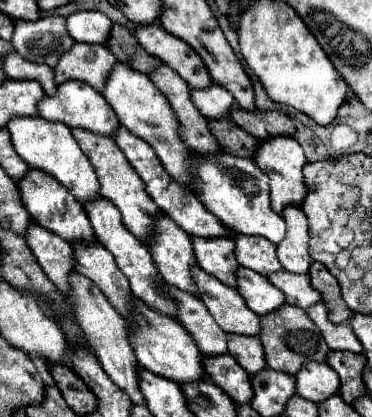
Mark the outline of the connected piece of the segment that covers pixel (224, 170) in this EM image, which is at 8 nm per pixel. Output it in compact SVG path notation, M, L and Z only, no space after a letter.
M221 154L217 158L201 158L195 166L195 188L201 190L201 202L209 212L213 212L221 224L237 230L247 236L263 236L273 244L279 244L285 238L287 226L285 220L271 210L269 200L269 178L267 174L253 162L229 154Z

